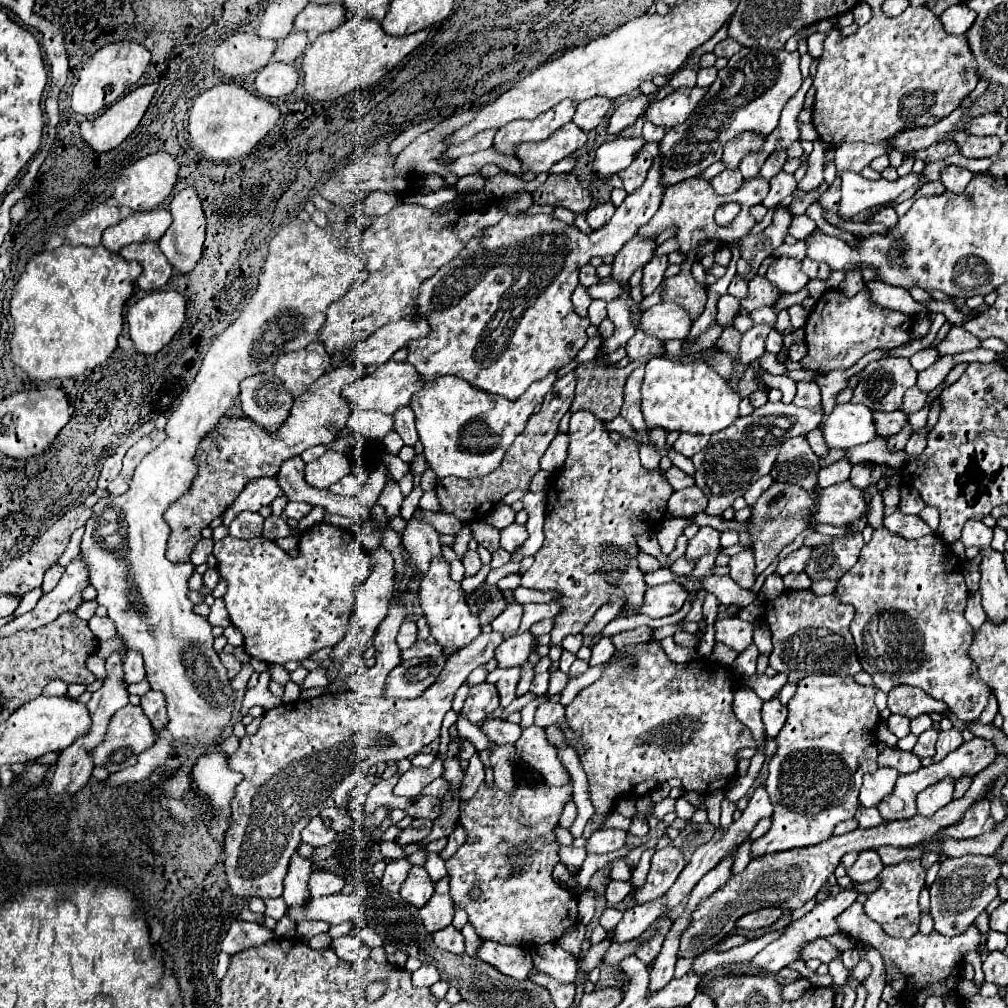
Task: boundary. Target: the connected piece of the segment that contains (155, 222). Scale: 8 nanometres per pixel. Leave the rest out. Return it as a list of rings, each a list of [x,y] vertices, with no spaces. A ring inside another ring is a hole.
[[[152,209],[142,213],[132,213],[128,219],[102,233],[102,245],[110,251],[120,251],[132,243],[158,241],[166,229],[172,225],[172,215],[166,209]]]

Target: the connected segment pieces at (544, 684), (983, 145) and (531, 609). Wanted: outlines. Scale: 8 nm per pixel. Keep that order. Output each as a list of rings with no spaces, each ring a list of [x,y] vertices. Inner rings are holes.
[[[538,673],[530,685],[530,693],[536,693],[536,695],[544,695],[548,691],[548,679],[550,679],[550,673]]]
[[[968,137],[966,143],[960,147],[960,153],[964,157],[976,159],[976,157],[996,157],[1000,151],[1002,141],[996,137]]]
[[[526,603],[524,605],[524,615],[522,615],[522,625],[518,629],[524,631],[524,629],[530,629],[532,623],[536,621],[542,621],[542,619],[548,619],[552,615],[556,615],[560,609],[556,603]]]

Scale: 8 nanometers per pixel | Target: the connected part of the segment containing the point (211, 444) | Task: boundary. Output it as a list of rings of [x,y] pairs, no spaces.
[[[342,365],[328,371],[324,377],[314,381],[306,393],[294,399],[290,409],[290,417],[282,423],[276,435],[268,435],[248,417],[222,417],[216,429],[200,443],[196,451],[198,463],[198,477],[192,483],[192,489],[184,493],[168,511],[164,513],[164,521],[170,525],[170,541],[168,541],[168,559],[170,561],[190,561],[190,553],[194,551],[196,543],[202,539],[200,531],[210,525],[216,517],[220,517],[232,501],[240,495],[244,485],[252,479],[260,477],[274,477],[280,465],[300,455],[302,451],[318,445],[318,443],[332,443],[334,433],[328,427],[342,429],[348,423],[350,407],[342,395],[342,389],[350,383],[358,381],[364,375],[364,369],[358,365]]]

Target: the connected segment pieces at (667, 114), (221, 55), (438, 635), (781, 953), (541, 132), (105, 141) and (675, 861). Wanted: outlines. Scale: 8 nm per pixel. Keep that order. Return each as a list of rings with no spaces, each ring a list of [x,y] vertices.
[[[706,87],[676,89],[672,95],[666,95],[664,99],[650,103],[644,117],[654,125],[672,129],[676,123],[684,123],[684,119],[688,119],[688,115],[696,109],[696,103],[700,103],[704,93]]]
[[[236,33],[218,45],[214,51],[214,65],[222,75],[248,75],[260,71],[272,59],[274,49],[276,41],[250,33]]]
[[[432,559],[430,571],[422,579],[420,585],[420,607],[424,611],[424,617],[430,625],[430,635],[436,639],[438,645],[442,647],[464,647],[480,635],[480,621],[476,615],[470,613],[466,601],[464,601],[464,591],[460,583],[450,579],[450,569],[444,559]]]
[[[852,887],[852,889],[842,889],[842,891],[836,893],[836,895],[830,895],[824,903],[816,905],[816,907],[814,907],[810,913],[806,913],[802,919],[790,923],[788,929],[786,929],[786,933],[784,933],[780,939],[776,939],[774,943],[770,943],[766,949],[762,949],[750,963],[752,963],[754,967],[762,969],[762,971],[768,971],[768,973],[776,975],[782,967],[786,967],[788,963],[800,959],[800,949],[802,949],[802,945],[804,945],[806,941],[812,941],[812,939],[816,939],[816,937],[826,937],[826,935],[838,933],[836,917],[838,917],[846,907],[850,907],[850,905],[856,901],[856,897],[858,897],[858,891],[856,891],[854,887]]]
[[[564,99],[550,111],[538,115],[534,121],[524,121],[524,119],[512,121],[506,127],[498,129],[492,149],[500,155],[516,155],[518,145],[544,141],[550,135],[554,135],[562,125],[572,121],[574,111],[576,105],[570,99]]]
[[[156,83],[140,85],[96,119],[80,123],[82,139],[98,153],[114,149],[138,127],[154,97],[154,91]]]
[[[668,845],[664,849],[658,849],[652,857],[652,867],[646,885],[642,889],[636,889],[636,899],[640,903],[646,903],[662,897],[668,891],[668,887],[672,887],[672,883],[678,879],[684,865],[686,861],[682,857],[680,847]]]

